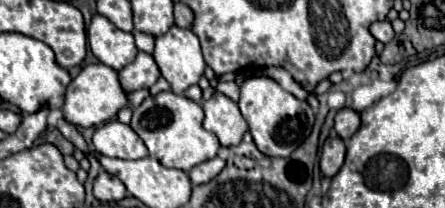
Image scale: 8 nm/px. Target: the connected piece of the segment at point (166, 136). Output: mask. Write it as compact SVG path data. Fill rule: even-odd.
M172 91L158 93L156 97L146 97L140 107L134 107L130 127L140 135L150 151L150 157L158 159L164 167L174 167L180 171L190 171L198 163L214 159L220 143L216 135L202 127L204 111L202 105Z

